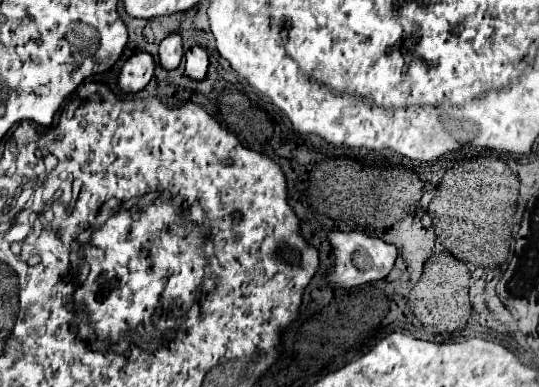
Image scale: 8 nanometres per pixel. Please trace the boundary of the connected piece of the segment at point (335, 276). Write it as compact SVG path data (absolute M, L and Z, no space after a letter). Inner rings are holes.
M334 231L328 235L332 247L334 247L334 267L330 271L330 283L338 285L338 287L354 287L354 285L364 285L368 281L378 281L384 279L396 261L396 247L388 245L376 237L370 237L366 233L360 231L352 231L352 233L342 233L342 231Z

